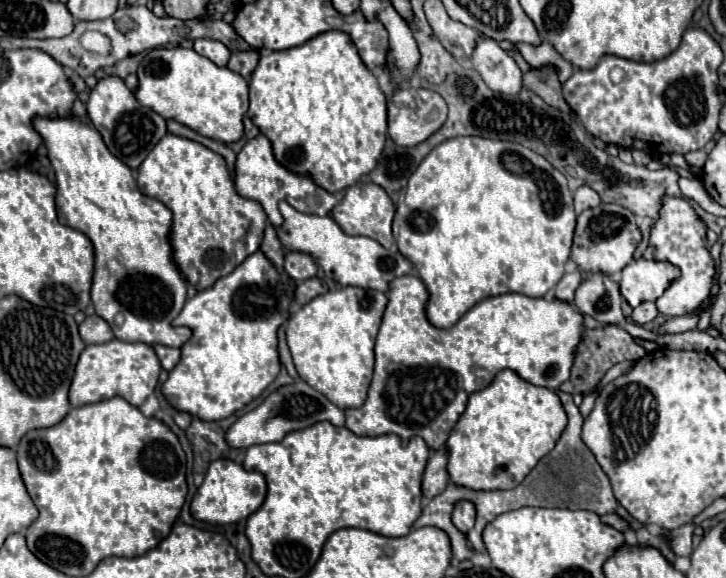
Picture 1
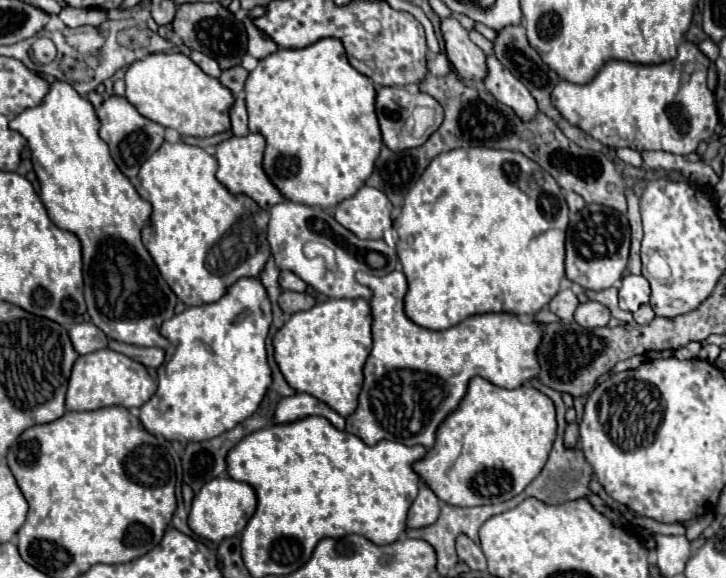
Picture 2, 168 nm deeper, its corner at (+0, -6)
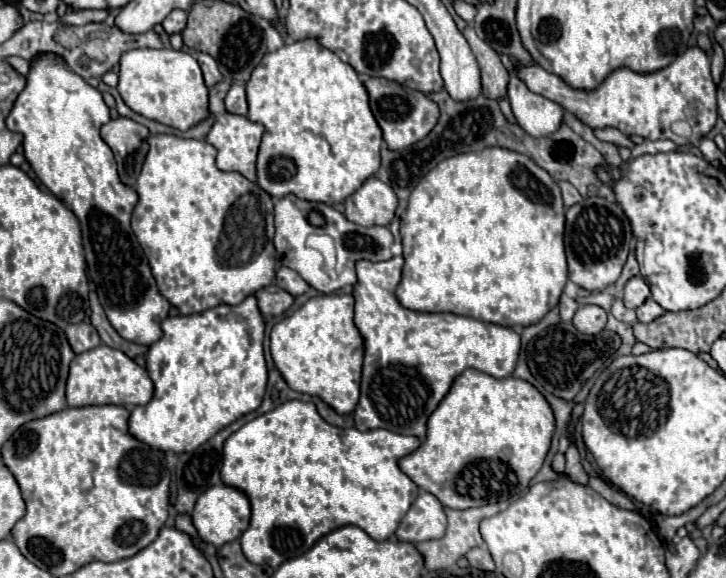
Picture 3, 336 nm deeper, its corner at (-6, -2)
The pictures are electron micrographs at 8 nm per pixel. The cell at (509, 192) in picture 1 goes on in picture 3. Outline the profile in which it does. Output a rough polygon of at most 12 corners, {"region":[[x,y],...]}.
{"region":[[504,149],[428,171],[398,301],[538,323],[568,281],[558,183]]}

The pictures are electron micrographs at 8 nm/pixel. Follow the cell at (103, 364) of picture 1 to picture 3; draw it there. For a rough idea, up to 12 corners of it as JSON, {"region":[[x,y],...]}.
{"region":[[108,345],[74,357],[70,407],[146,405],[148,371]]}

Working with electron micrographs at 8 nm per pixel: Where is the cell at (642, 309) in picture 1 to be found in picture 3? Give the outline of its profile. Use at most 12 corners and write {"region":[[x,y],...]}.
{"region":[[654,299],[636,309],[638,321],[650,323],[664,313]]}

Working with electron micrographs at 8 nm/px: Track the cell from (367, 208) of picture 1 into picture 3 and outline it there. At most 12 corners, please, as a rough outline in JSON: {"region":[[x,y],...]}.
{"region":[[370,177],[344,201],[348,221],[386,227],[398,199]]}

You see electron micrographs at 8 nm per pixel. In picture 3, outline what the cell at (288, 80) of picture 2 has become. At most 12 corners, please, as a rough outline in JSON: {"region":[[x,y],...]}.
{"region":[[316,37],[246,83],[258,183],[336,205],[384,139],[358,71]]}

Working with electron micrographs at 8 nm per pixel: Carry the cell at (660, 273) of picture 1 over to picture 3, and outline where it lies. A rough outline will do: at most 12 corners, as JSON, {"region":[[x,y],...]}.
{"region":[[638,275],[624,287],[624,305],[640,307],[650,297],[648,283]]}

